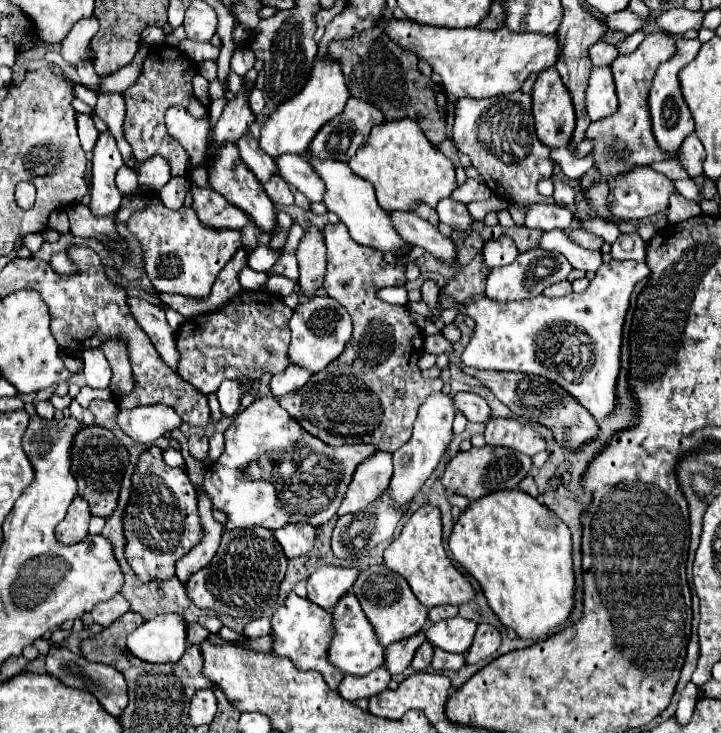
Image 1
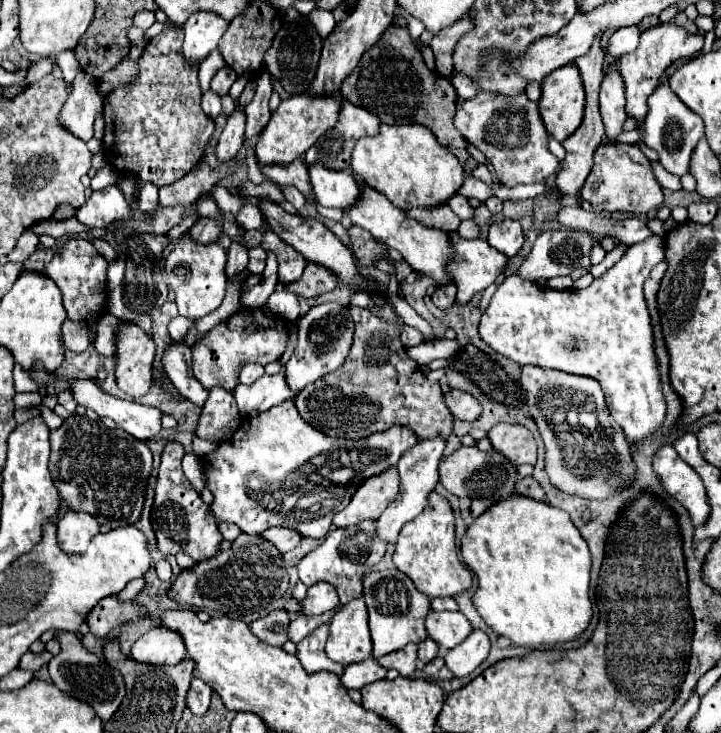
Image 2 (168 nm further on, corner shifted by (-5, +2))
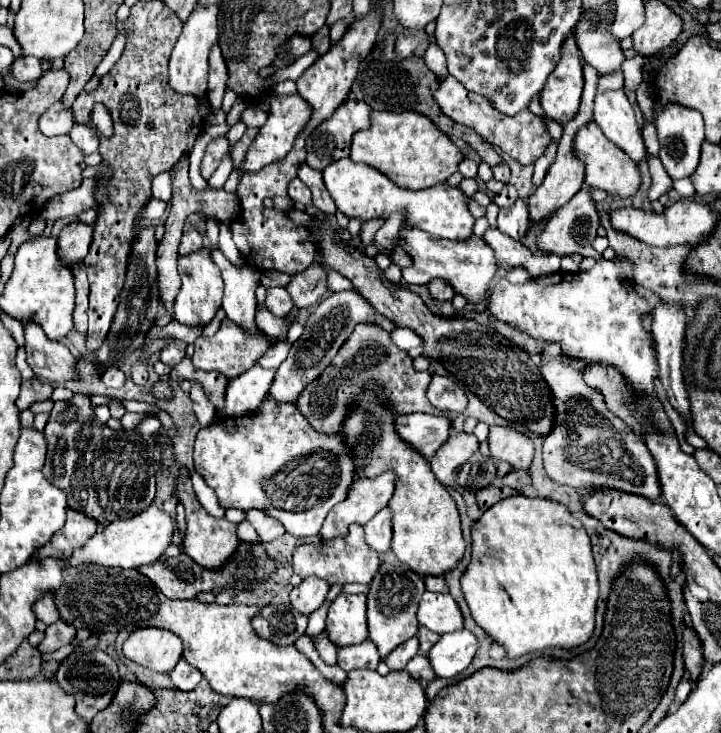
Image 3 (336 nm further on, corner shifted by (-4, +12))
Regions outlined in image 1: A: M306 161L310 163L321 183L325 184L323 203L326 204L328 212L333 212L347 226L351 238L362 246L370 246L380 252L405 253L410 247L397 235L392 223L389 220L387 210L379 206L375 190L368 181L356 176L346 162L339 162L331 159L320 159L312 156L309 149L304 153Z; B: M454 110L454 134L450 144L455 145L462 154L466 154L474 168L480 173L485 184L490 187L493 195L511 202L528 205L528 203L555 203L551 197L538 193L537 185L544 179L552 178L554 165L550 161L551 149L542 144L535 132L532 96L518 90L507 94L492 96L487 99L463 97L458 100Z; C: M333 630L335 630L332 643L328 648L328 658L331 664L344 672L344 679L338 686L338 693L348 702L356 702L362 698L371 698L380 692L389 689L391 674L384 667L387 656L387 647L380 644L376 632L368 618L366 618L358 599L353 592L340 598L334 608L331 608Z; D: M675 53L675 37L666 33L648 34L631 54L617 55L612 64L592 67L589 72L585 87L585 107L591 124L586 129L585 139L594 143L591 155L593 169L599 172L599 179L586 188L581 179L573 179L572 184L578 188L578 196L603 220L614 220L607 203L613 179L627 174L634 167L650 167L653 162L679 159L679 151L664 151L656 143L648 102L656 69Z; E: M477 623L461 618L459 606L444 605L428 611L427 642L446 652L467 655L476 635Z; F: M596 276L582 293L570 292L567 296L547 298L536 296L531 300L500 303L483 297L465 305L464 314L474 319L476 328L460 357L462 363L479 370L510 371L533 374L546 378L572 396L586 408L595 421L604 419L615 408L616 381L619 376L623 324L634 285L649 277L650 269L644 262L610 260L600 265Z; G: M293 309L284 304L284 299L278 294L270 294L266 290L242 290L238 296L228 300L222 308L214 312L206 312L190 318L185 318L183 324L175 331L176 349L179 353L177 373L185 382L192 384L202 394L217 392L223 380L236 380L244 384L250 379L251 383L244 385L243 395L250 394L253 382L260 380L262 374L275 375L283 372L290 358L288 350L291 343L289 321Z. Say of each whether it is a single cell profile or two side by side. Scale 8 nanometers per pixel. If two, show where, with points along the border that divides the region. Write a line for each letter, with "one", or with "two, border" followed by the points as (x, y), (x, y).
A: one
B: one
C: two, border (383, 667), (376, 667), (364, 675), (345, 674)
D: two, border (610, 65), (609, 68), (616, 94), (616, 108), (609, 115), (591, 122)
E: two, border (458, 615), (435, 623), (428, 622)
F: one
G: one

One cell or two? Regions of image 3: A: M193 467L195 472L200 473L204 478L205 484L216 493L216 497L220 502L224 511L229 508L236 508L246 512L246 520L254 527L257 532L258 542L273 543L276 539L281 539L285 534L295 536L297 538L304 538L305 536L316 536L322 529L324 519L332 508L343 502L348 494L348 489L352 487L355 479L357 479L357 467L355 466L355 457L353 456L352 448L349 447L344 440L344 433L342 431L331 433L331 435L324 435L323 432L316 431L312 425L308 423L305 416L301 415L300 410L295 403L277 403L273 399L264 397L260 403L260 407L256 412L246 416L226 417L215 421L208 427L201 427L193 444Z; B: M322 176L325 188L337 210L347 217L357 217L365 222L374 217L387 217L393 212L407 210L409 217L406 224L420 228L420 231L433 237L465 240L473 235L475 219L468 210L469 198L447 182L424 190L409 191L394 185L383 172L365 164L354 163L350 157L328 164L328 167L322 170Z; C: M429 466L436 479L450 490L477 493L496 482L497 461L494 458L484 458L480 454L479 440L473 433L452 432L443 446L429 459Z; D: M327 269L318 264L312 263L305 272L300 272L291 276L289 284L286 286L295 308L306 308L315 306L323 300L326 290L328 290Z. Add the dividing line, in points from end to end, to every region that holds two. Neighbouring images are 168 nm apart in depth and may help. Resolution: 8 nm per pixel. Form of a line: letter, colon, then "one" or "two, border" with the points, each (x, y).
A: two, border (246, 512), (249, 509), (255, 508), (272, 515), (279, 521), (287, 533)
B: one
C: one
D: one

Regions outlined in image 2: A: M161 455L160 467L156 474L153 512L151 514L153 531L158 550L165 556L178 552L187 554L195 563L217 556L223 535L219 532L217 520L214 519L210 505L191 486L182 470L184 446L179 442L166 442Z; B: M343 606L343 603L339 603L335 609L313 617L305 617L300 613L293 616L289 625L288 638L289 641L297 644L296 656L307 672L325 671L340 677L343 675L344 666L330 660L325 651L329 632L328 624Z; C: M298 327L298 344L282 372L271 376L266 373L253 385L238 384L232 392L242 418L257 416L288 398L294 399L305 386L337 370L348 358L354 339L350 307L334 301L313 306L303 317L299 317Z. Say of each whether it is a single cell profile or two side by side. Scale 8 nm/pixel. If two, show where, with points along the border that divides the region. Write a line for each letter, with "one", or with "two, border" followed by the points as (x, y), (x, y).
A: one
B: two, border (327, 625), (322, 623), (296, 643)
C: two, border (283, 370), (285, 384), (295, 395)

